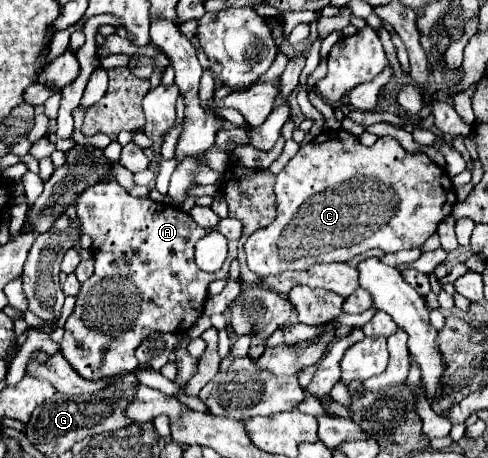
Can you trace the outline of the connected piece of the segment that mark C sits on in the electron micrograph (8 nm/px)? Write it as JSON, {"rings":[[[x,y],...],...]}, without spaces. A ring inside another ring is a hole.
{"rings":[[[325,130],[311,142],[303,144],[289,164],[277,174],[275,196],[277,218],[269,226],[251,234],[245,242],[247,266],[257,276],[275,276],[285,270],[303,272],[313,264],[347,262],[349,258],[371,248],[397,252],[403,248],[423,246],[423,242],[435,232],[437,224],[457,202],[451,178],[445,172],[443,190],[443,168],[425,152],[409,154],[399,146],[397,140],[389,136],[379,138],[373,146],[363,146],[357,136],[345,130]]]}

